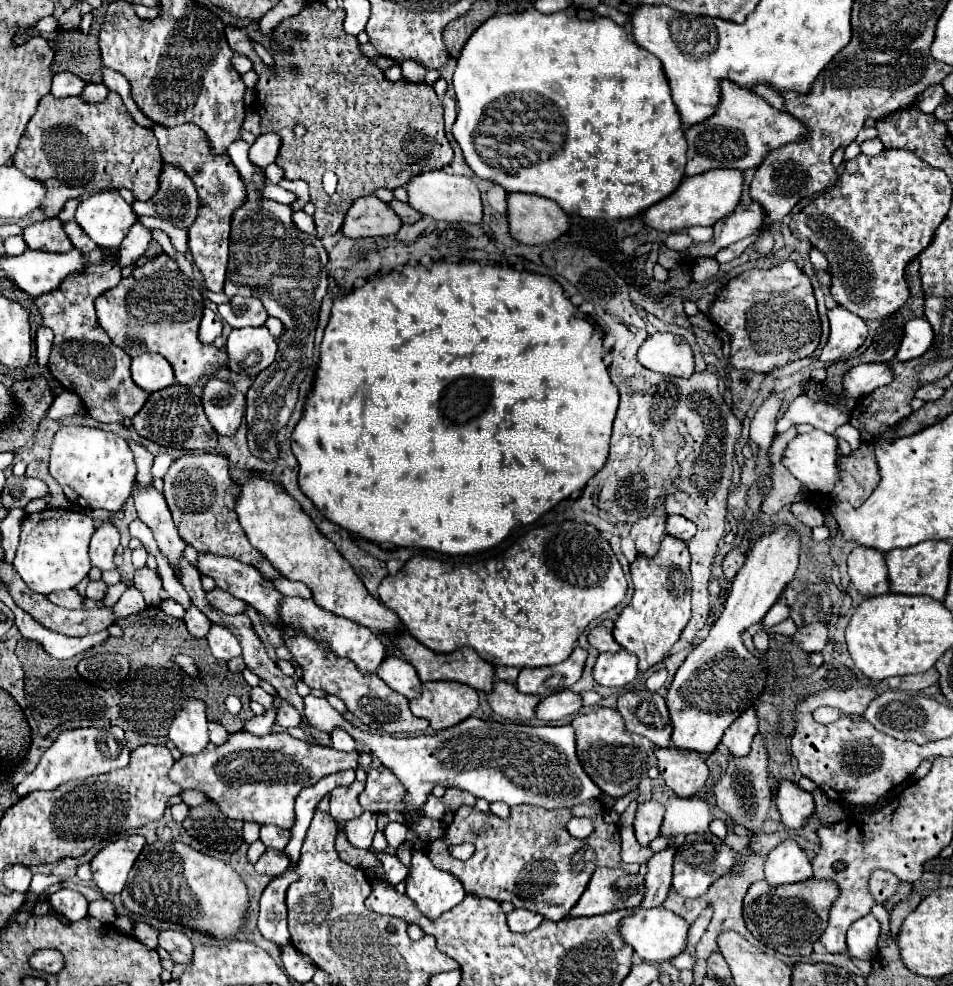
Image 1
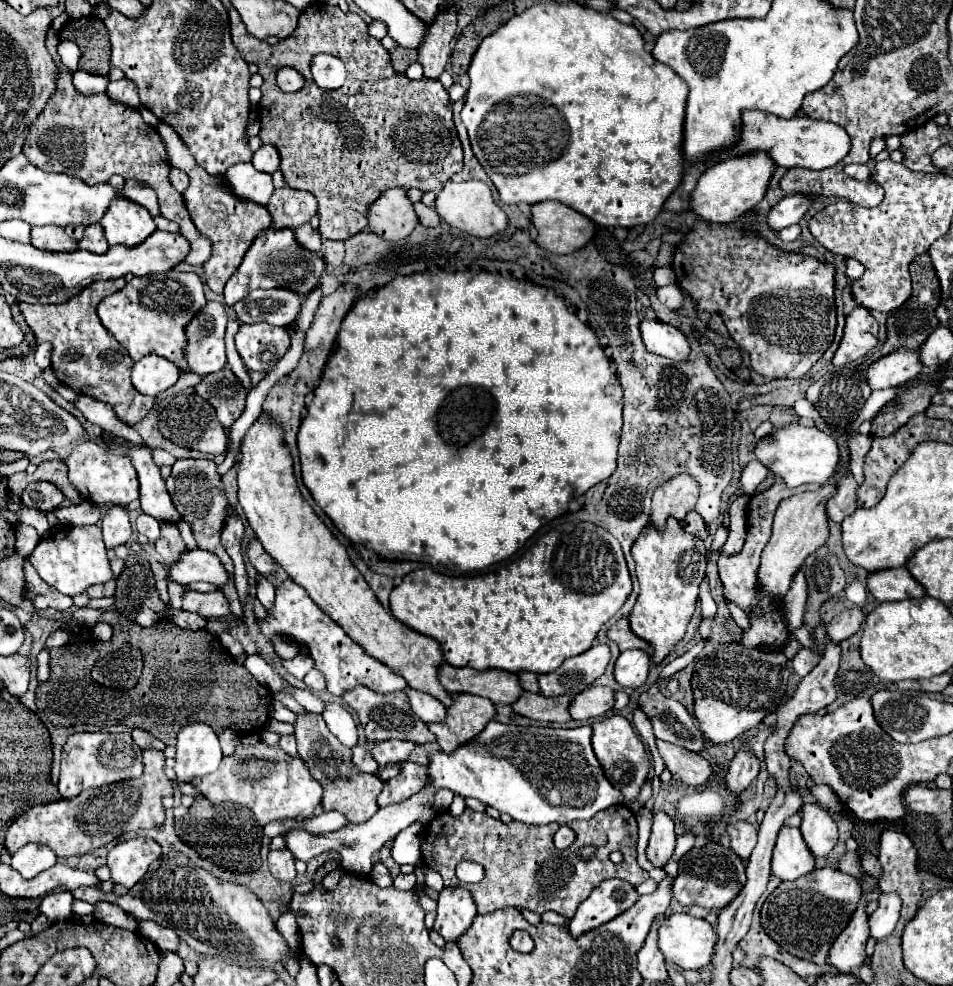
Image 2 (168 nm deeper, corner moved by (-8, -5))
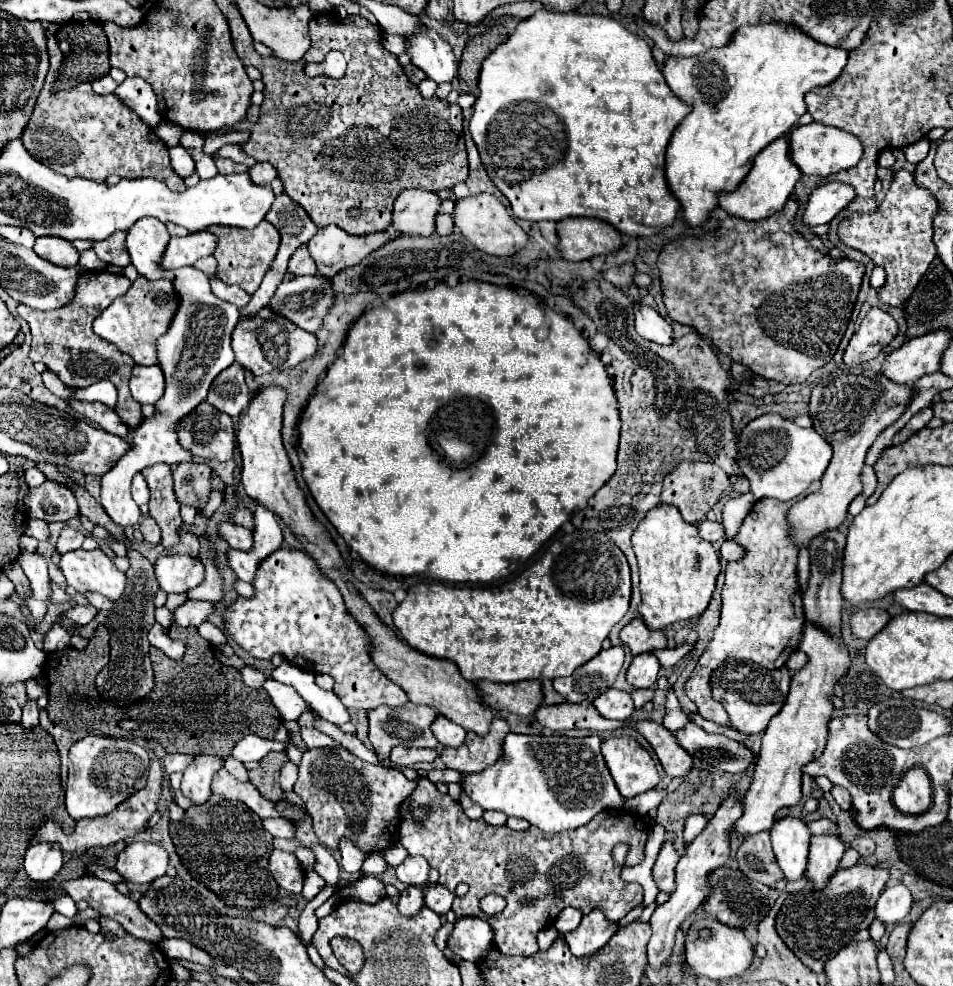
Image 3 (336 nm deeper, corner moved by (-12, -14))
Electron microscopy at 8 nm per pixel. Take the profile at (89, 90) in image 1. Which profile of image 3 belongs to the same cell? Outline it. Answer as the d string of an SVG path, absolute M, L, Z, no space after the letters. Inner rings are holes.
M126 78L114 92L128 108L132 108L148 126L156 128L160 124L162 116L158 114L156 96L152 92L152 86L146 84L142 78Z

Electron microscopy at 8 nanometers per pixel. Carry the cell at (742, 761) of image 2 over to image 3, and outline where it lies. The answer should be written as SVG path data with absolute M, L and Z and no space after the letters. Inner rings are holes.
M734 794L726 796L724 802L720 804L718 812L708 820L708 824L702 830L702 834L698 834L686 846L684 854L680 856L680 862L676 866L676 890L672 892L670 900L664 902L664 904L660 904L656 908L656 912L652 914L652 918L650 918L652 938L648 942L648 964L650 964L652 970L660 970L662 966L666 966L670 962L676 930L680 928L680 924L684 922L684 918L688 914L692 914L702 904L704 896L708 894L706 876L728 860L728 856L730 856L730 834L732 834L732 826L736 824L736 820L740 816L742 816L742 800L738 796L734 796Z

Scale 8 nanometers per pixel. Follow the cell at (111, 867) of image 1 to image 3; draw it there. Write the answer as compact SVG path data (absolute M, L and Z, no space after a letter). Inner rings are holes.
M132 842L118 854L116 872L130 884L150 884L166 874L168 852L152 842Z

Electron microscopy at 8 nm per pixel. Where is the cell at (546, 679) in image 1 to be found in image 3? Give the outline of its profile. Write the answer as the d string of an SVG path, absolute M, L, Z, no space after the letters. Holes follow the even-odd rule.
M620 646L602 650L590 662L582 664L568 678L556 678L554 690L566 698L566 702L592 702L604 690L612 688L624 662L624 650Z

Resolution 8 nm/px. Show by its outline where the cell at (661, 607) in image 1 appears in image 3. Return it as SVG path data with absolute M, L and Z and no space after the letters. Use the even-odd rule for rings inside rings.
M664 504L652 508L632 534L632 546L640 568L642 602L638 612L648 630L664 630L674 622L696 618L708 608L720 560L714 546L698 536L698 528L682 520L678 508Z

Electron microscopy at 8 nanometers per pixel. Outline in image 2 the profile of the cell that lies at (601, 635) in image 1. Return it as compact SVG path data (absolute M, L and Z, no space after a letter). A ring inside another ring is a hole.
M620 617L610 629L608 629L608 635L610 639L614 639L618 643L618 647L622 651L626 649L648 649L650 645L644 643L644 639L632 635L632 629L630 629L630 623L628 623L628 617Z

